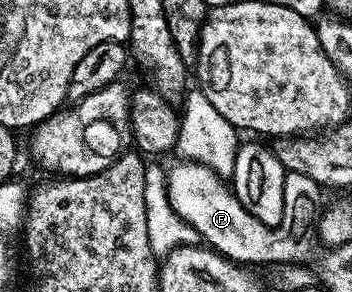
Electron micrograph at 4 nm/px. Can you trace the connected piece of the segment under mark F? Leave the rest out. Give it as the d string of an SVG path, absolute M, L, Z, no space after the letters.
M175 161L174 167L166 170L166 187L172 208L192 228L209 249L230 258L239 264L258 268L258 258L282 258L282 242L286 234L270 234L272 226L264 224L234 194L227 179L221 178L199 162Z

